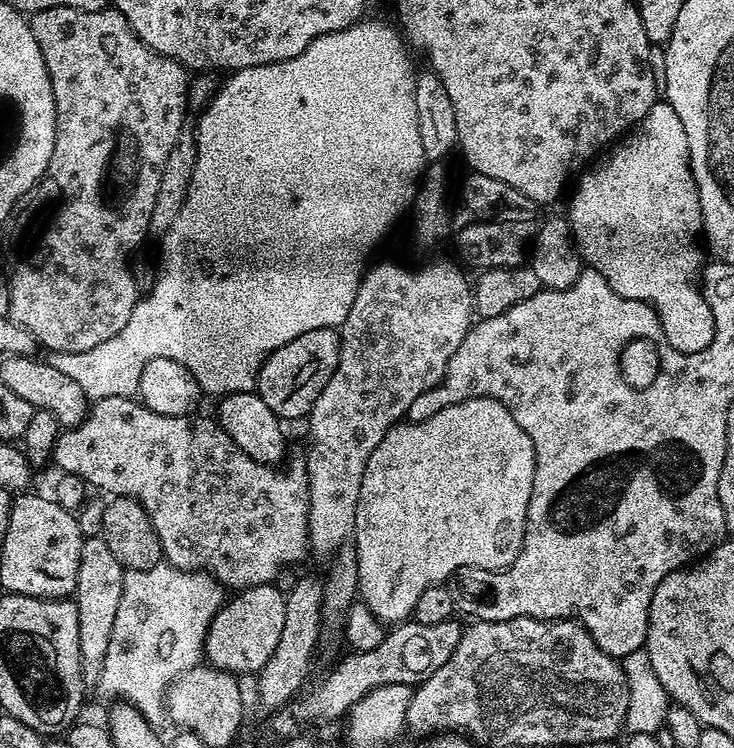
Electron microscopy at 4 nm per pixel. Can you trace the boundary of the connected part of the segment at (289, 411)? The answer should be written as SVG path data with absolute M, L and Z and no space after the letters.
M337 329L306 330L306 334L298 334L298 338L286 342L286 346L278 346L278 350L264 359L256 376L254 391L281 421L307 417L318 394L322 394L326 382L330 382L330 374L334 374L339 357L340 333Z

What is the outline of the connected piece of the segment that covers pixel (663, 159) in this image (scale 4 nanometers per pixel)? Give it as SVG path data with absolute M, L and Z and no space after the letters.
M658 102L650 106L638 127L629 131L612 150L605 160L597 159L591 167L579 173L575 181L576 193L566 211L566 219L572 228L572 238L581 261L587 267L598 270L598 274L602 274L609 286L622 294L622 298L651 304L660 318L664 339L670 342L670 346L674 346L674 350L682 350L686 354L706 350L714 338L716 327L714 314L698 287L702 259L696 243L701 243L704 223L700 218L696 184L692 180L690 150L682 118L674 114L674 106Z

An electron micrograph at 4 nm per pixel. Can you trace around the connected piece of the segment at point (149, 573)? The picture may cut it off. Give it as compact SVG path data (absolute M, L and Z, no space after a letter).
M161 562L158 566L154 566L150 570L128 570L124 573L124 585L122 586L122 602L118 602L118 618L114 618L114 630L110 634L110 650L106 650L106 658L104 665L100 671L99 691L113 692L116 696L121 696L121 701L127 702L131 707L141 712L146 719L153 722L159 721L162 716L162 705L168 686L171 684L175 676L181 676L186 670L197 667L201 663L202 657L205 655L204 639L207 638L207 630L211 624L211 620L226 601L226 588L215 576L208 575L207 572L201 570L198 572L184 572L181 568L173 568L167 562Z

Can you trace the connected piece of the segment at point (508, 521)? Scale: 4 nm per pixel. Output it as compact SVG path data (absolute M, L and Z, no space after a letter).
M475 396L469 400L463 400L457 404L446 406L438 410L430 418L426 418L417 424L401 422L396 424L374 446L374 454L366 462L366 474L362 474L362 490L358 494L358 510L356 511L356 534L354 547L356 549L356 565L358 566L359 599L385 625L395 626L407 621L412 611L418 606L418 598L422 596L422 590L426 590L435 584L444 584L459 568L481 568L482 570L494 570L501 572L503 568L509 568L518 558L524 541L526 530L526 510L530 506L530 494L534 490L534 470L536 469L536 451L534 442L530 442L530 434L514 422L514 414L489 396Z

